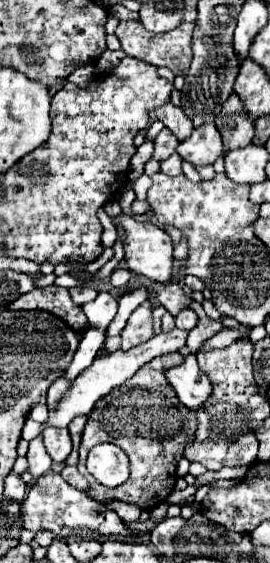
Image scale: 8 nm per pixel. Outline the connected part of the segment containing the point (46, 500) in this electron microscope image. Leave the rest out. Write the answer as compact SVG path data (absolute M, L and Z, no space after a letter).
M48 471L46 475L42 475L38 479L38 485L32 485L26 499L22 501L22 521L24 521L24 529L28 531L52 531L56 533L60 539L66 537L128 537L132 535L132 531L122 523L122 519L116 515L116 511L106 509L106 505L94 501L92 497L88 497L84 491L74 489L72 485L68 485L60 473Z

